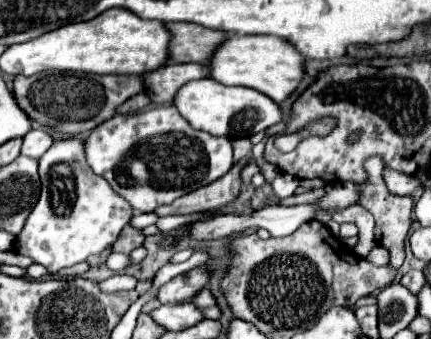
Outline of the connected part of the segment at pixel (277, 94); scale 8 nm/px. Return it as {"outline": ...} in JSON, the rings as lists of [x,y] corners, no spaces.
{"outline":[[[231,33],[225,41],[213,51],[209,65],[209,77],[223,85],[251,87],[275,103],[281,103],[289,93],[293,93],[305,73],[303,57],[291,47],[273,35],[237,35]]]}

